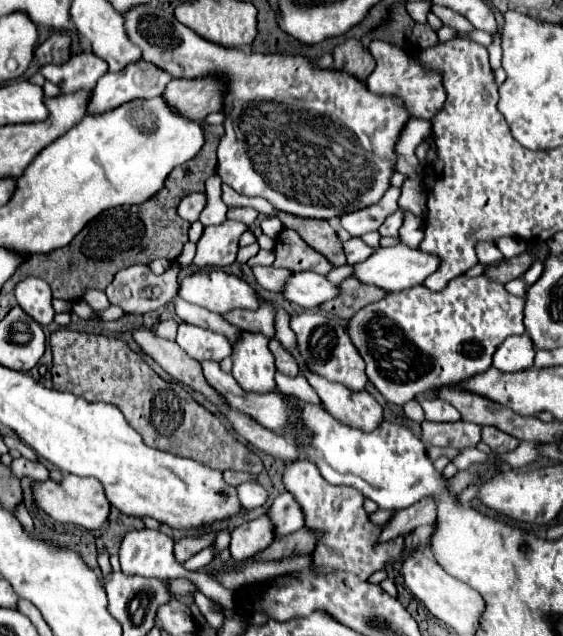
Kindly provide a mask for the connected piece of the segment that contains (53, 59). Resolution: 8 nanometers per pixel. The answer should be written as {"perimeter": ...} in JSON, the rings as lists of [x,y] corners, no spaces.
{"perimeter":[[[53,33],[35,49],[37,65],[61,65],[71,55],[71,37],[65,33]]]}

